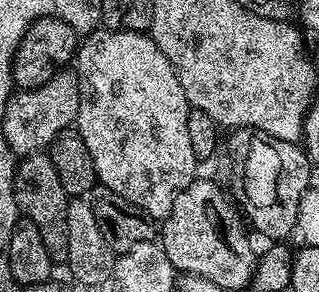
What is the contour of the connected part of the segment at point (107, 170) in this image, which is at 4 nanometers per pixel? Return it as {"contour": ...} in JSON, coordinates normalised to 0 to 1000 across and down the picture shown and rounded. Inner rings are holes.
{"contour":[[[310,99],[282,110],[245,151],[238,253],[251,305],[251,373],[238,445],[263,469],[276,524],[301,565],[307,623],[439,702],[486,757],[505,757],[539,729],[552,675],[605,627],[608,582],[627,572],[624,545],[602,524],[602,483],[589,473],[589,401],[602,377],[577,332],[564,264],[514,182],[455,106],[335,106]]]}

